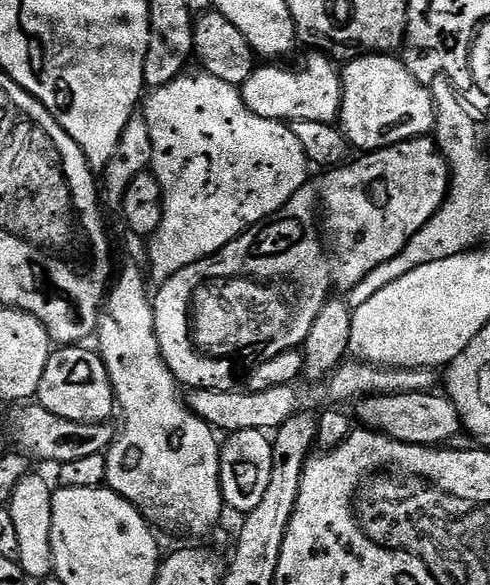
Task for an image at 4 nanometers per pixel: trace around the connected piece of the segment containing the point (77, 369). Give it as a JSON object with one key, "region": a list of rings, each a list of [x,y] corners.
{"region":[[[65,344],[54,349],[47,360],[43,380],[35,395],[36,401],[47,412],[76,422],[108,422],[115,414],[113,385],[100,353],[88,350],[85,344]]]}

